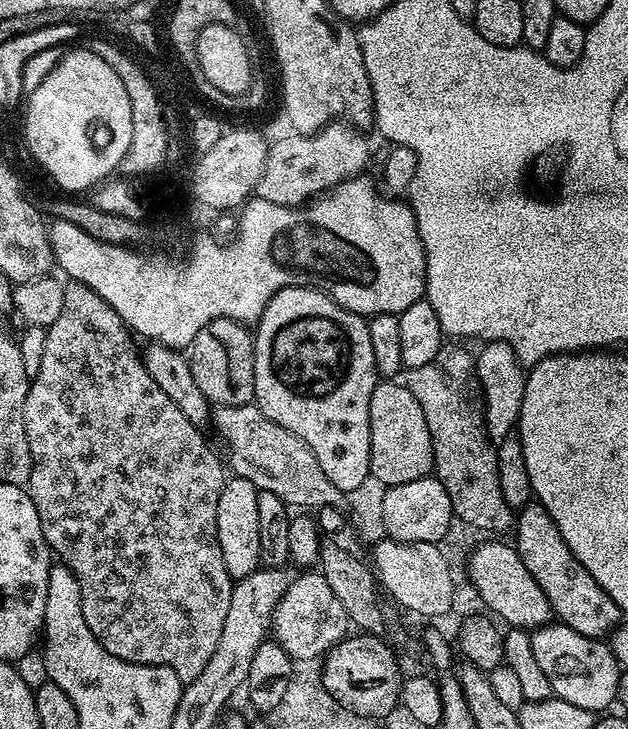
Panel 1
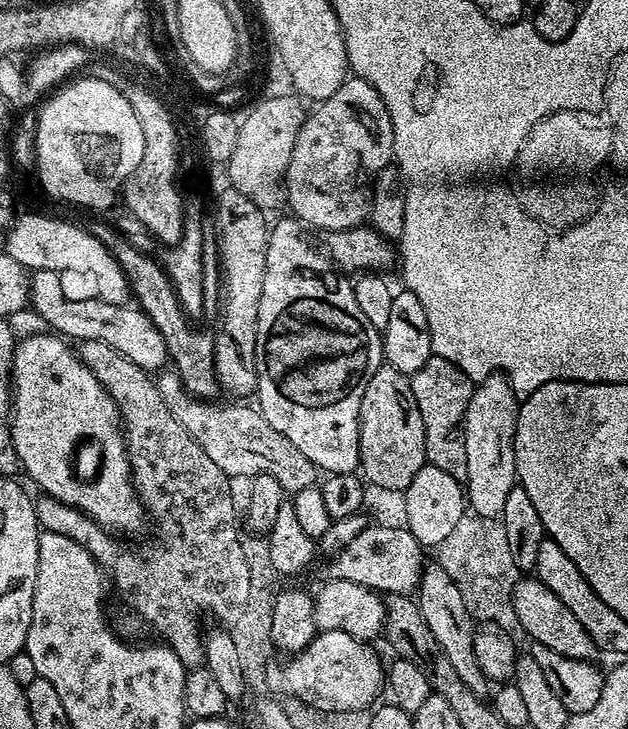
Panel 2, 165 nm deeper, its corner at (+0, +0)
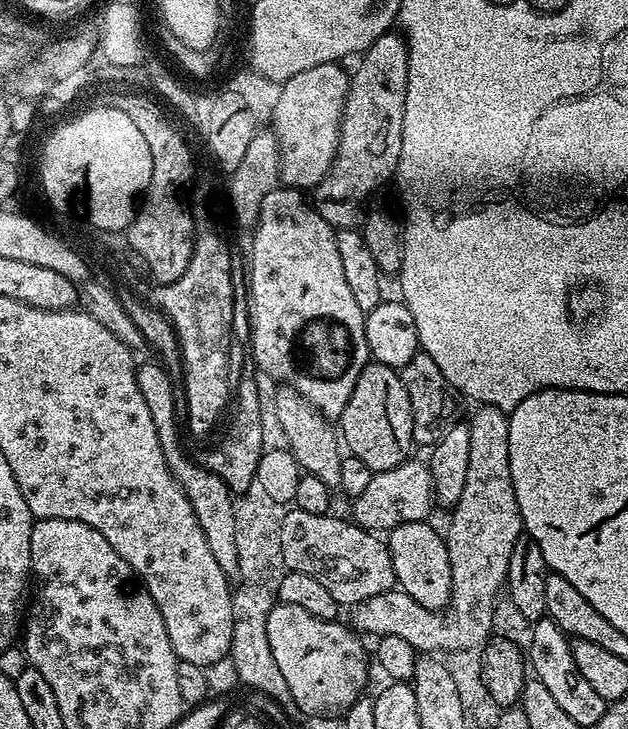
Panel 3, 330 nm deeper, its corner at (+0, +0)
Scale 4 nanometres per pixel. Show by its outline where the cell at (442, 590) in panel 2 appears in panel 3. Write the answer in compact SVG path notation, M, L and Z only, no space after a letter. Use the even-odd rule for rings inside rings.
M428 522L400 524L387 533L386 543L402 591L424 608L444 610L452 599L452 567L445 537L441 533L439 536L430 525Z

